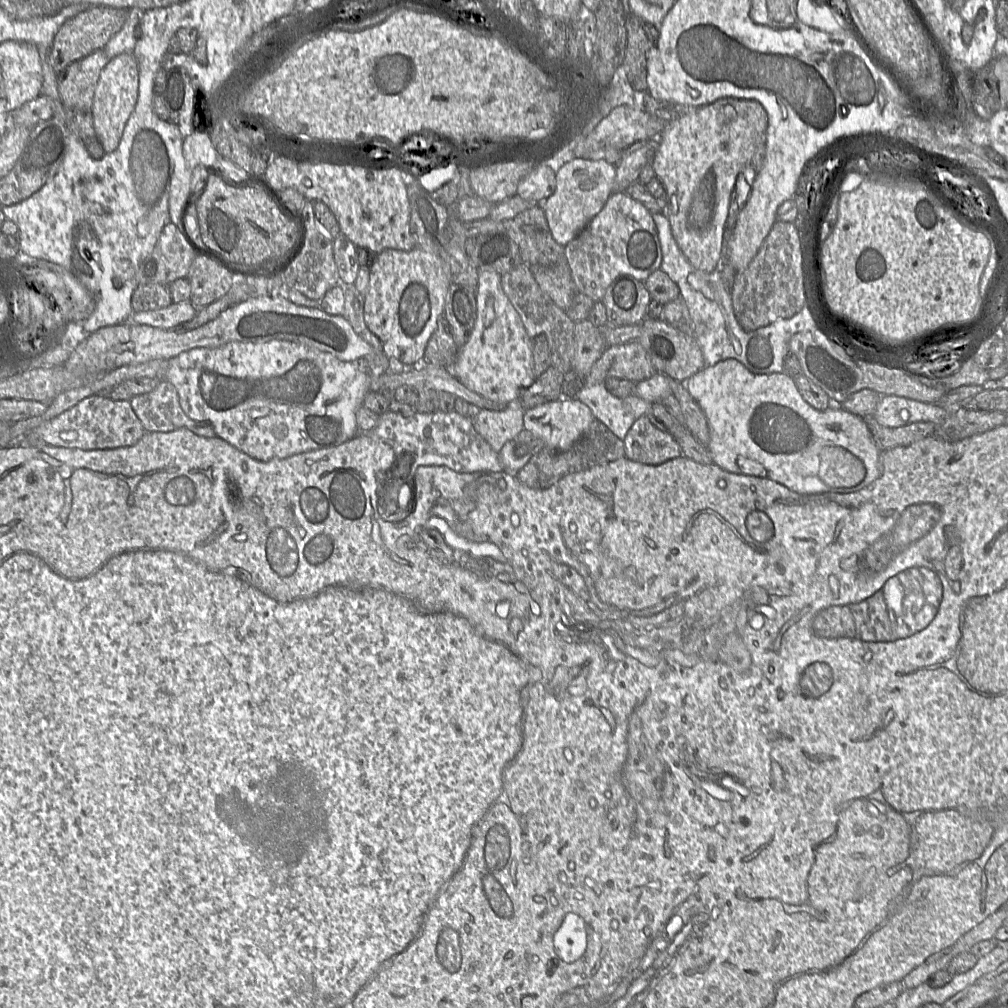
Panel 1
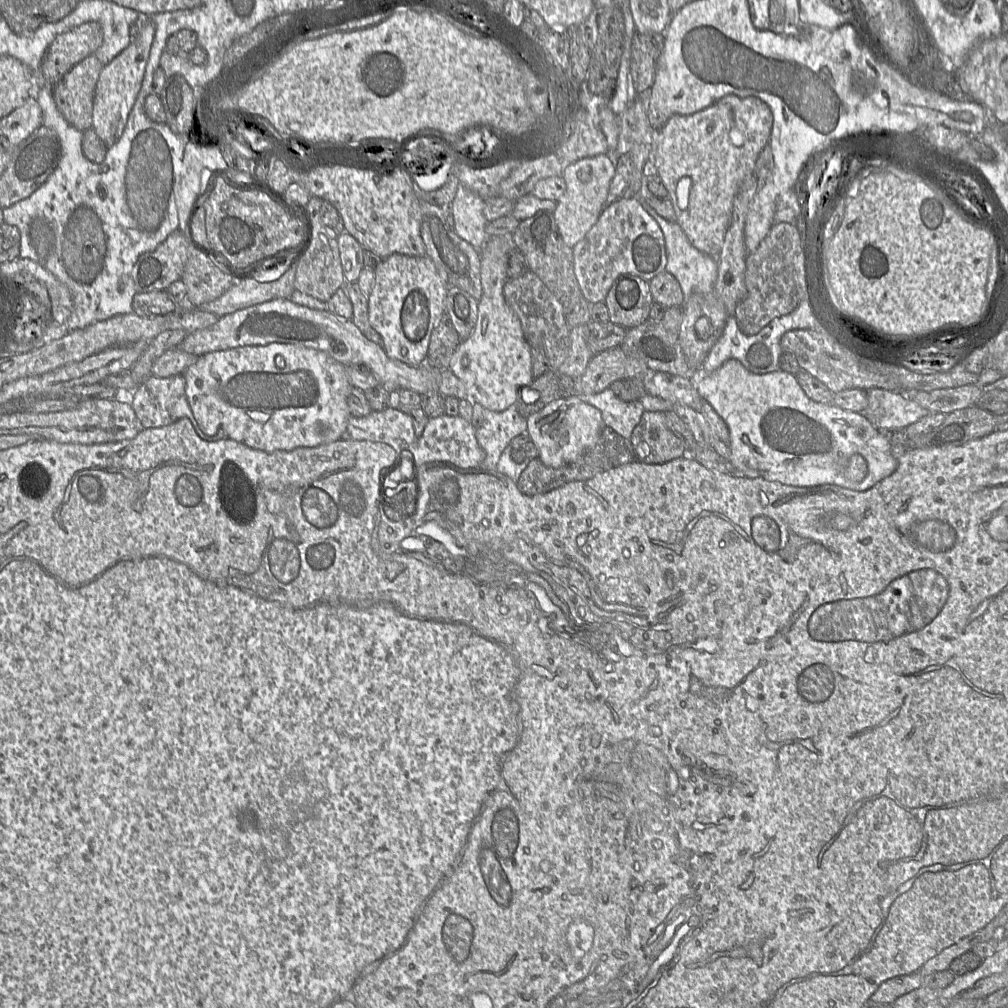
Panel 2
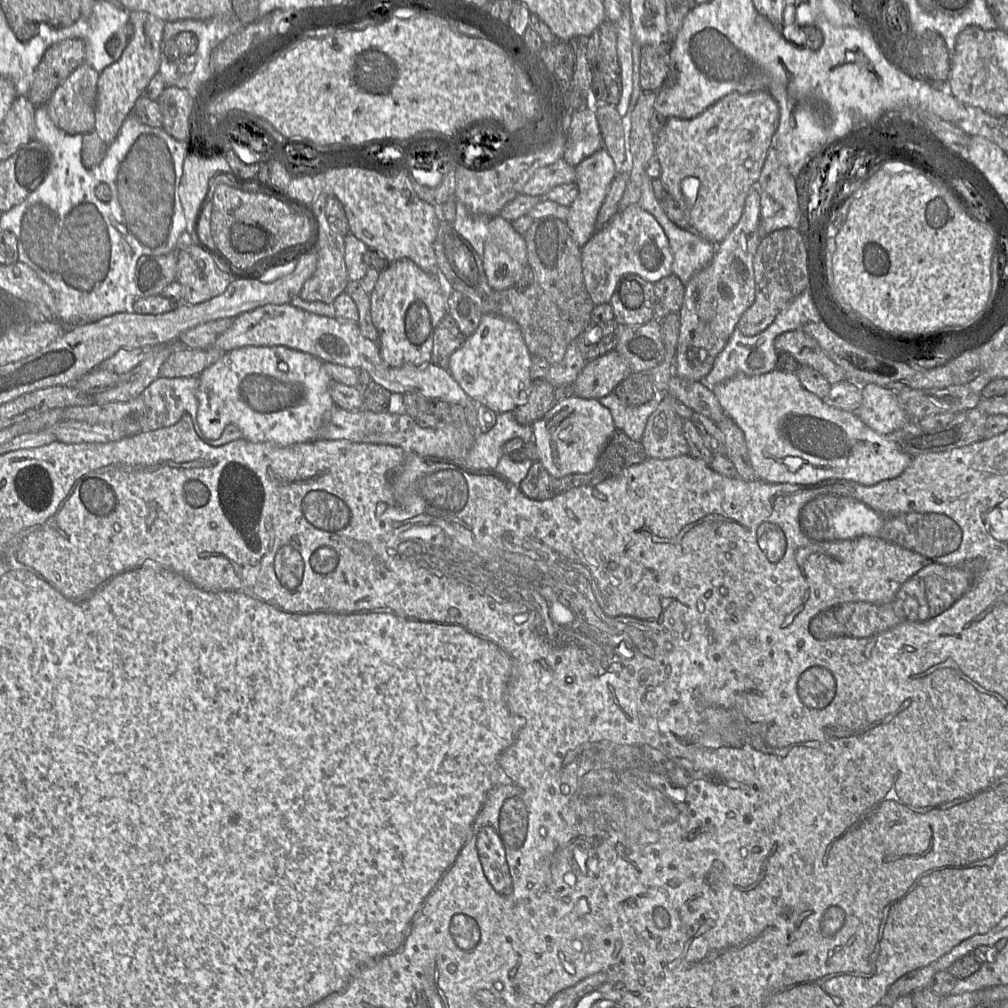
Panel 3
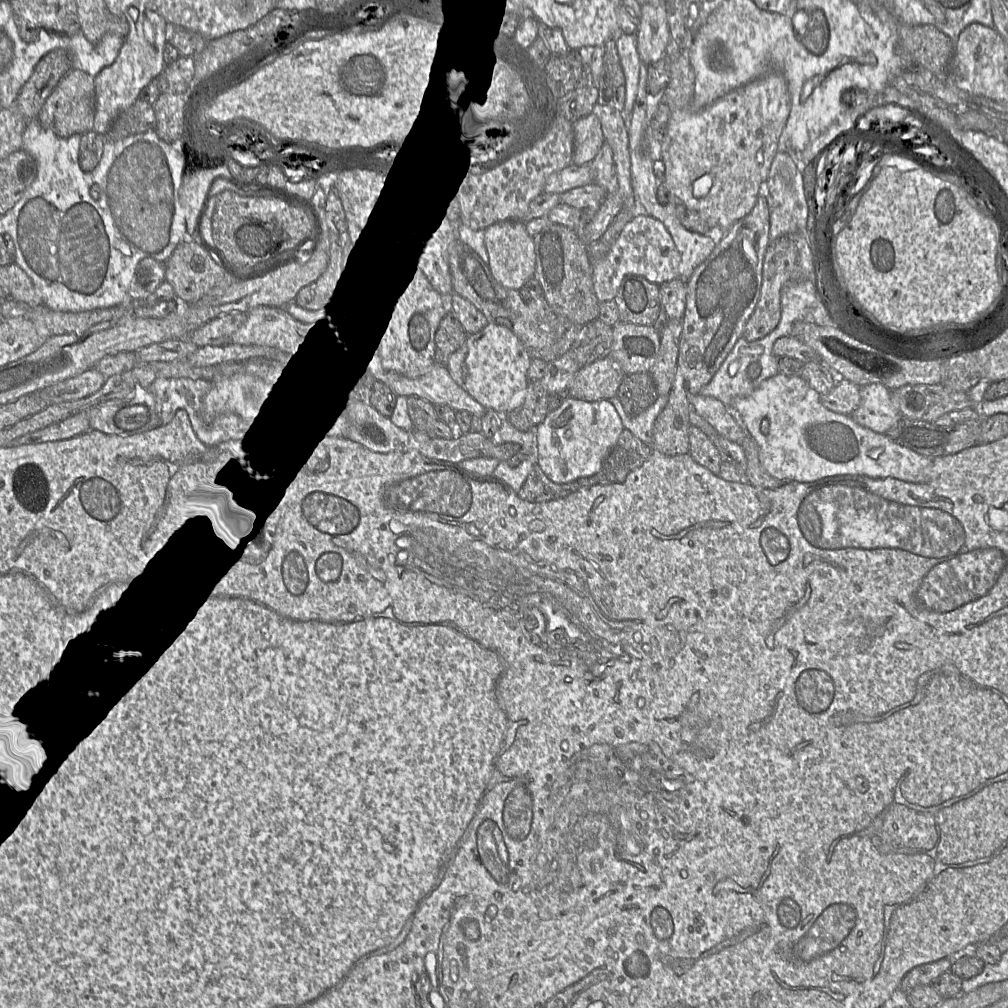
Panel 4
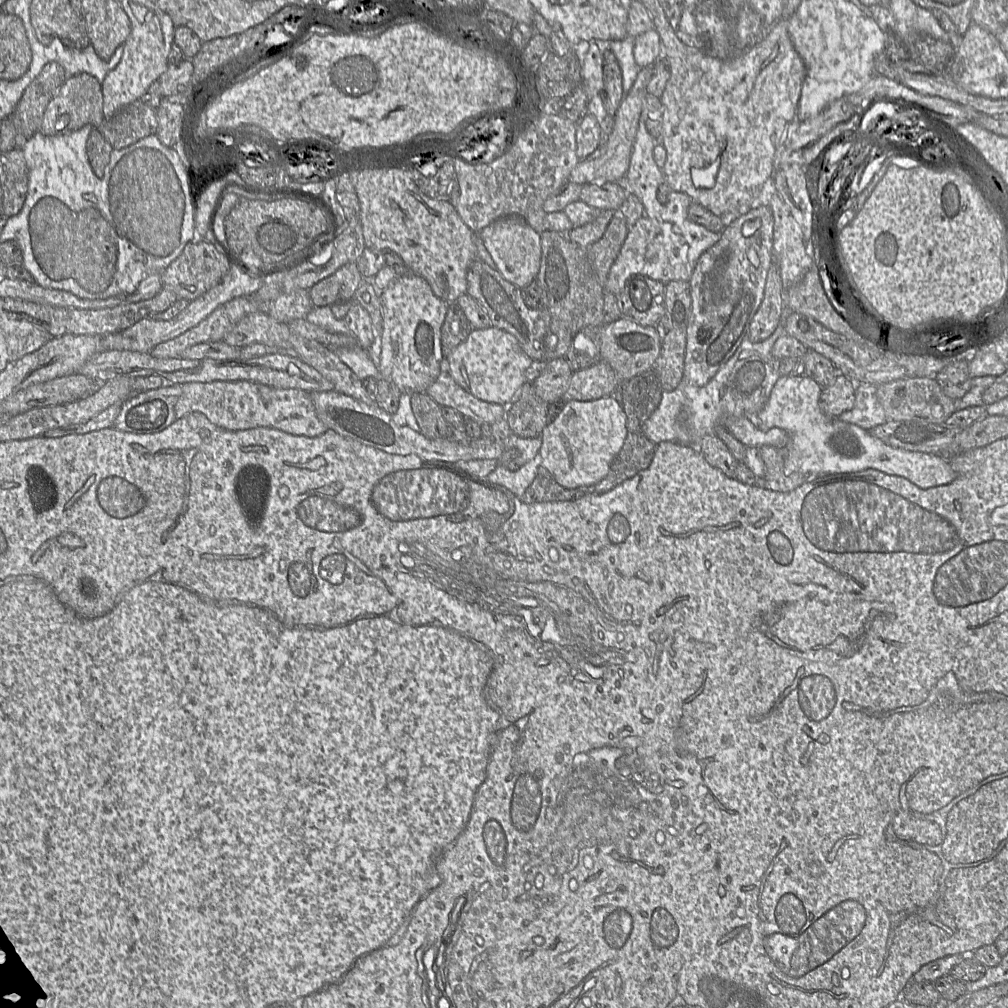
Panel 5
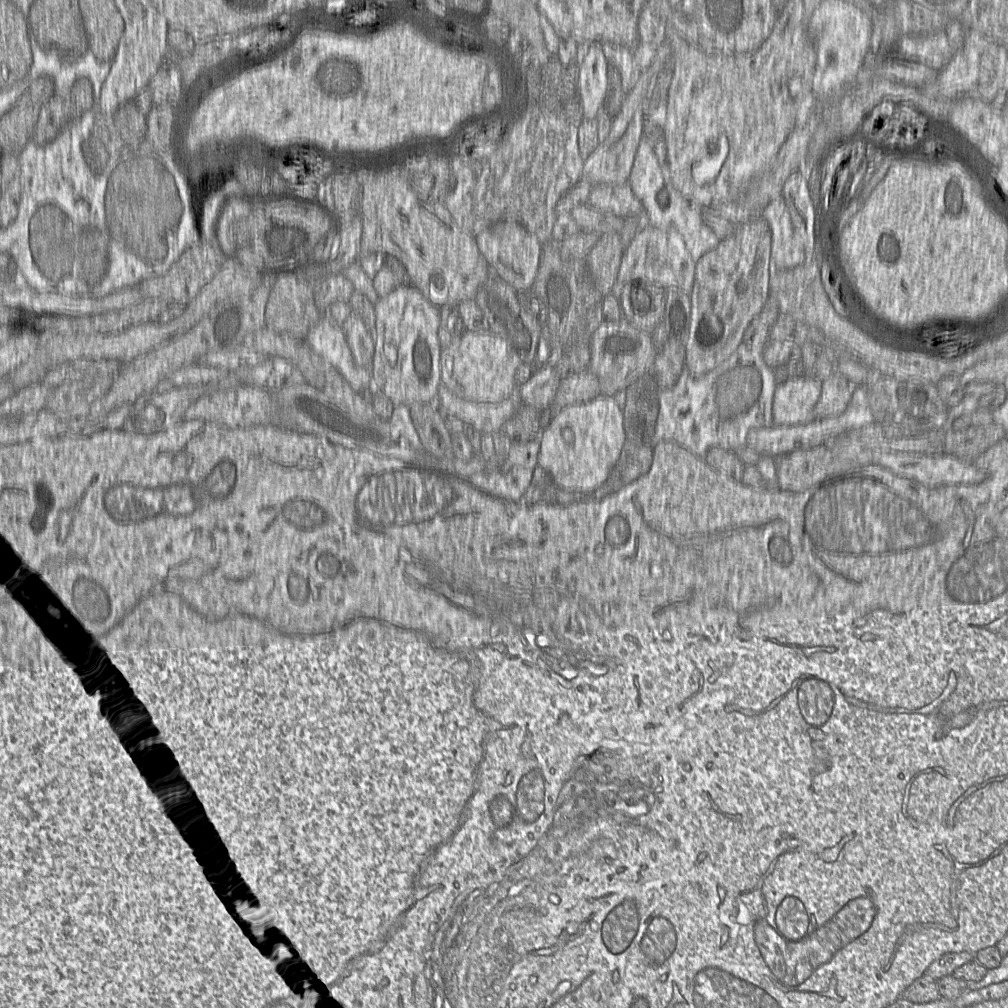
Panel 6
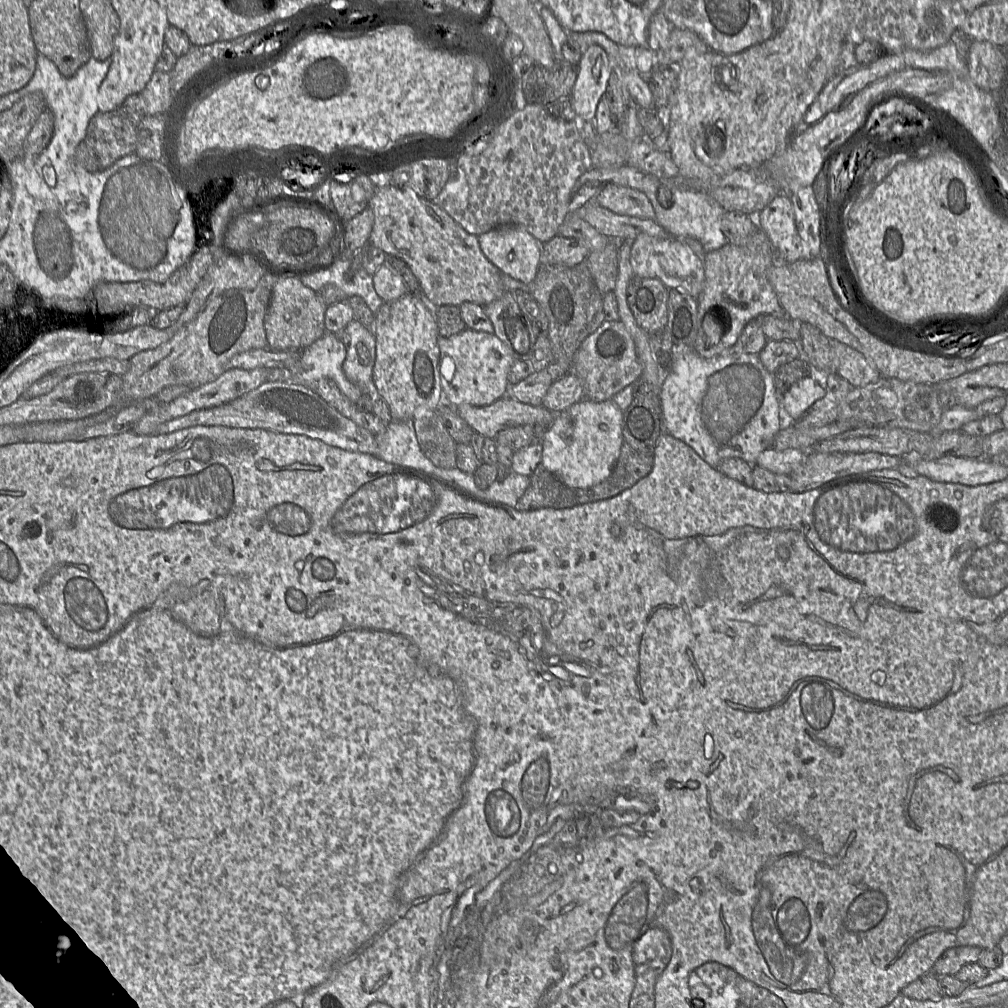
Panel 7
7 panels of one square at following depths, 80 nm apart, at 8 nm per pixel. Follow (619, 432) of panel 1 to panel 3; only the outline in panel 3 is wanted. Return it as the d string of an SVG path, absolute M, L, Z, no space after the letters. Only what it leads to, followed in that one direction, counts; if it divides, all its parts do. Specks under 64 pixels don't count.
M614 392L598 399L603 406L610 410L615 427L638 442L641 441L649 416L657 409L662 400L662 397L657 396L642 405L627 406Z

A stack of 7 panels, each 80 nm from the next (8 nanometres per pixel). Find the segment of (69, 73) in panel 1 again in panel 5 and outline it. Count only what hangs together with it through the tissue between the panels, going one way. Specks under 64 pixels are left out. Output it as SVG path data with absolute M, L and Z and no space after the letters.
M80 73L67 78L48 103L39 131L48 136L65 135L85 125L97 128L104 120L101 83L87 73Z

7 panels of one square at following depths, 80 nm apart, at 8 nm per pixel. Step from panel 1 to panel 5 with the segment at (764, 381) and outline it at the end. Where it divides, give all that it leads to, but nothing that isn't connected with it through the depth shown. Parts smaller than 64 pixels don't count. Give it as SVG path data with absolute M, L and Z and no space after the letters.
M805 375L780 376L763 409L756 416L748 418L762 431L780 428L789 434L784 463L787 471L817 478L873 468L904 477L923 489L949 484L956 478L956 472L948 460L933 454L892 447L855 424L828 417L819 407L822 389Z

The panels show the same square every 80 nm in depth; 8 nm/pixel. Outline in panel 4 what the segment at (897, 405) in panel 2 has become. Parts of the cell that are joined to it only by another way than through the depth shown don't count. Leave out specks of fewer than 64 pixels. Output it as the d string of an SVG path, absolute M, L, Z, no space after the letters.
M881 384L860 387L860 406L850 416L879 434L885 434L902 418L892 403L891 391Z

